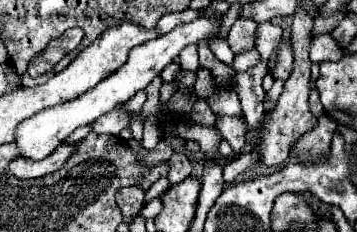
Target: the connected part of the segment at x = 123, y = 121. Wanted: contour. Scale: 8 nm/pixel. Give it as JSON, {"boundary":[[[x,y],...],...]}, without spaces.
{"boundary":[[[118,105],[118,109],[112,109],[110,113],[104,113],[94,125],[90,125],[92,133],[98,135],[120,135],[122,129],[130,127],[130,115],[124,111],[124,105]]]}

